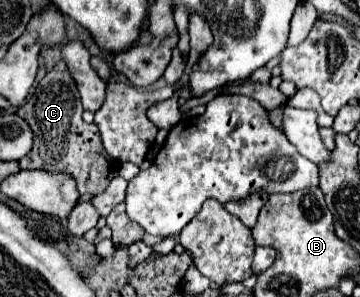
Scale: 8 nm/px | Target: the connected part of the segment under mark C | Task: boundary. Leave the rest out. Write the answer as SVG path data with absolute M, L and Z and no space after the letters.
M59 61L35 87L35 93L17 109L17 115L27 121L33 131L33 149L19 159L21 169L43 169L49 173L67 173L75 179L77 191L81 195L91 193L99 195L111 183L111 167L113 177L119 175L117 163L111 165L107 157L97 125L89 125L81 119L83 107L75 87L75 81L67 73L63 61Z

